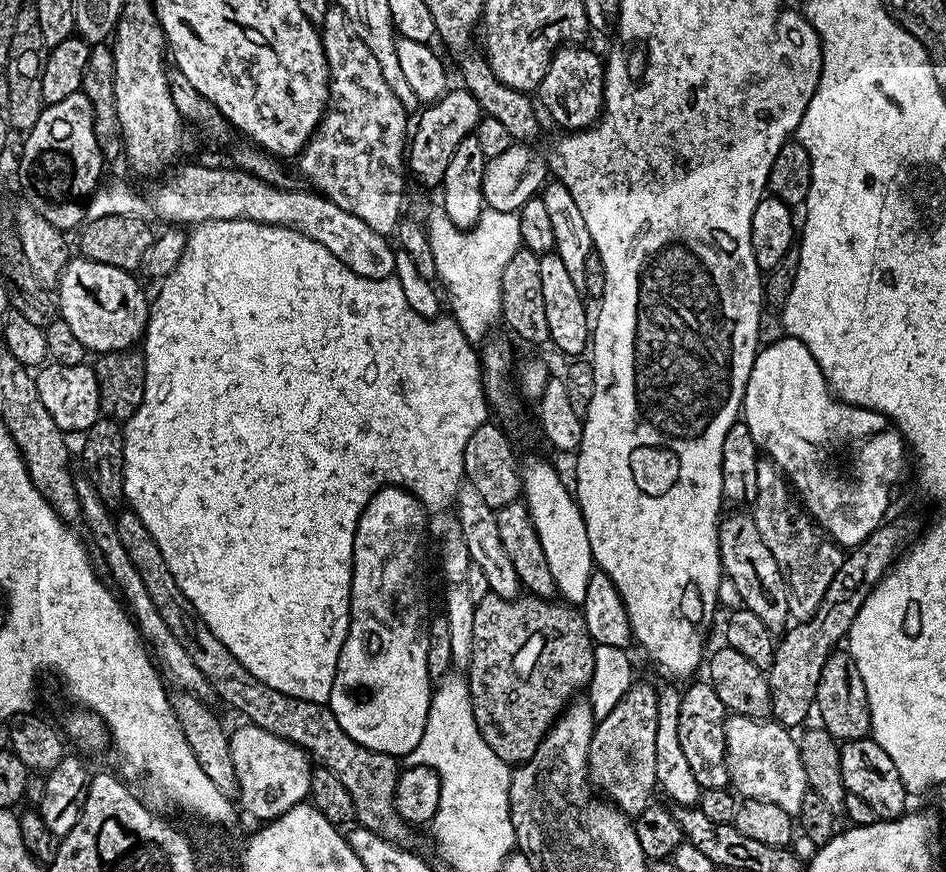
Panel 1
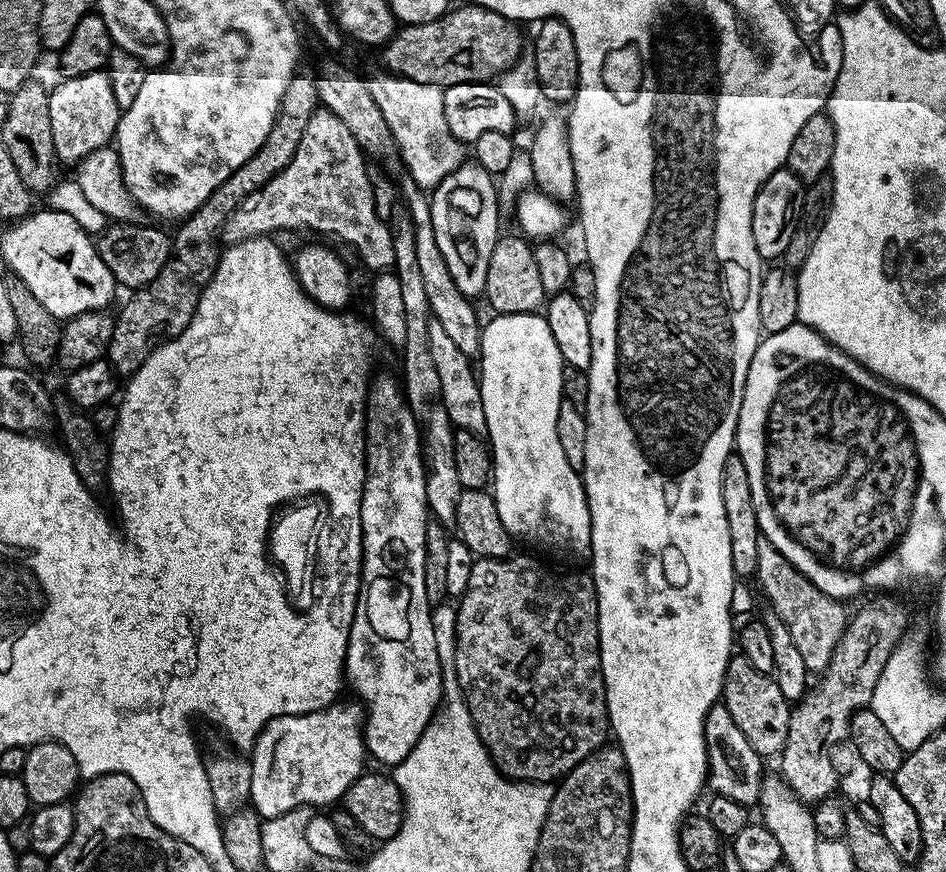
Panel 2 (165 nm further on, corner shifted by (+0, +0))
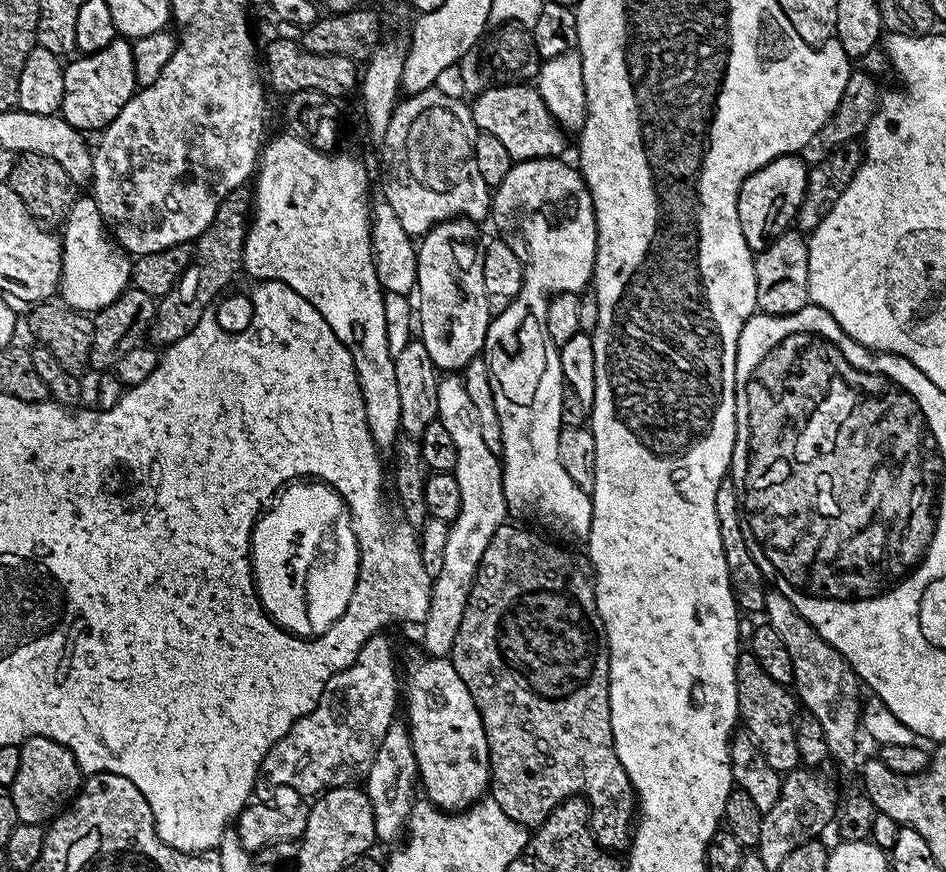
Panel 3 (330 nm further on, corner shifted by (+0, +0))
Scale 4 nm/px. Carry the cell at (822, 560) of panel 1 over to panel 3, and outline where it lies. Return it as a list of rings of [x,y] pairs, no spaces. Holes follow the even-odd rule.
[[[775,590],[764,593],[764,611],[766,623],[778,633],[786,645],[786,654],[790,654],[792,663],[792,684],[799,703],[806,707],[807,715],[813,716],[822,726],[828,755],[837,760],[842,767],[848,768],[856,760],[856,732],[862,728],[862,685],[856,671],[823,640],[817,632],[794,610],[790,598]]]

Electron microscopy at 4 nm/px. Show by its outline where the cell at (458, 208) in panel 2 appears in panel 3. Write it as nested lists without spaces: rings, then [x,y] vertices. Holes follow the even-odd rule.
[[[457,218],[445,224],[436,224],[419,241],[416,250],[416,286],[420,292],[418,304],[418,338],[426,346],[434,366],[441,373],[456,374],[467,366],[474,357],[484,351],[484,339],[488,333],[490,313],[486,302],[485,279],[482,278],[484,253],[481,245],[476,245],[477,225],[471,220]]]

